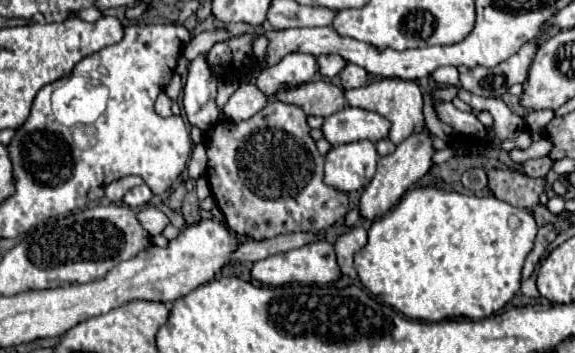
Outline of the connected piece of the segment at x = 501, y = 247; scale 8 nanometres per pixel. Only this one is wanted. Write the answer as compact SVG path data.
M423 186L409 190L397 206L371 224L367 246L355 254L355 270L373 296L381 298L411 320L439 322L449 316L479 320L497 314L515 296L521 282L521 268L525 256L533 248L535 236L535 218L495 196L479 198Z

